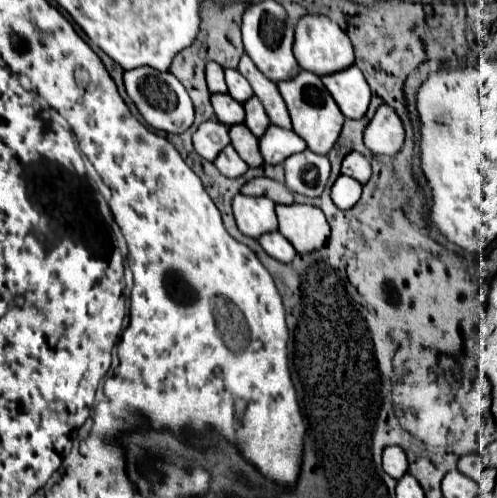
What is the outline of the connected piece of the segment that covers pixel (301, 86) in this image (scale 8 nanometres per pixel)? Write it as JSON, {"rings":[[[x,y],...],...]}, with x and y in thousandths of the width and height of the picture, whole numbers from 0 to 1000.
{"rings":[[[604,143],[596,155],[567,163],[559,171],[559,183],[579,215],[592,267],[600,267],[632,307],[656,311],[672,295],[672,283],[680,279],[680,271],[688,263],[692,235],[688,235],[680,211],[672,211],[672,199],[664,195],[664,187],[656,187],[656,175],[648,171],[644,155],[624,143]]]}

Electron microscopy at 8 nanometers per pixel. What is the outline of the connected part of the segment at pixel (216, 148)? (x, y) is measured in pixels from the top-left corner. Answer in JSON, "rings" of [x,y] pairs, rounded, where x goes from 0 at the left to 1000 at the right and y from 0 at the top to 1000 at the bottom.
{"rings":[[[423,239],[398,255],[390,267],[390,299],[402,315],[414,323],[431,323],[439,307],[463,287],[459,275],[459,255],[439,247],[435,239]]]}

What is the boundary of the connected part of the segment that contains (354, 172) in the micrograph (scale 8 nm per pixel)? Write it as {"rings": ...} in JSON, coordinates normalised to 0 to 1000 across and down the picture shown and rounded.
{"rings":[[[708,303],[708,307],[688,323],[688,351],[712,355],[712,359],[724,363],[728,371],[736,371],[736,363],[740,363],[744,351],[748,351],[744,323],[740,323],[732,311]]]}

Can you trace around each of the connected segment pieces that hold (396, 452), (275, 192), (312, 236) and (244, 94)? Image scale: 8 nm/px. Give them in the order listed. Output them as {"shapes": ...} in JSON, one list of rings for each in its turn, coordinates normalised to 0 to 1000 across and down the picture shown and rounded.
{"shapes":[[[[797,894],[773,902],[769,930],[773,930],[773,946],[777,946],[785,958],[793,958],[793,962],[805,962],[805,958],[821,946],[817,914],[813,914],[813,906],[809,906],[805,898],[797,898]]],[[[515,355],[515,359],[499,363],[483,388],[507,392],[507,396],[539,396],[547,404],[592,404],[588,388],[579,384],[579,376],[571,367],[559,367],[539,355]]],[[[555,412],[559,464],[600,508],[628,508],[652,496],[664,456],[652,428],[632,412]]],[[[455,139],[455,171],[459,171],[459,191],[471,195],[479,207],[491,207],[511,191],[499,163],[475,139]]]]}

